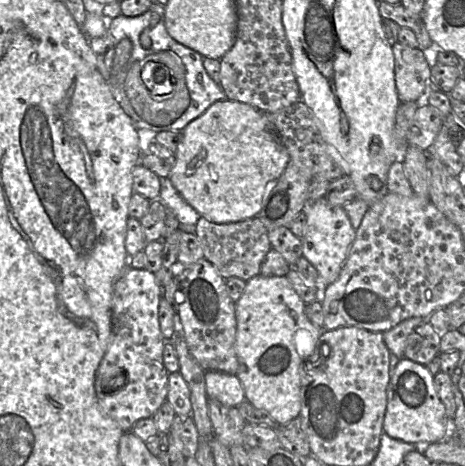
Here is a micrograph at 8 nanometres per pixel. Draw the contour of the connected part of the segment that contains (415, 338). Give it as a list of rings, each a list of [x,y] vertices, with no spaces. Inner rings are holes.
[[[425,321],[408,336],[404,358],[427,366],[440,353],[440,340],[441,336]]]

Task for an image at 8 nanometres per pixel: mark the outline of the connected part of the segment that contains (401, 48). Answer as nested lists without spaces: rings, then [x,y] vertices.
[[[402,43],[392,45],[395,62],[395,83],[400,103],[417,101],[425,91],[433,90],[430,84],[431,67],[423,51]]]

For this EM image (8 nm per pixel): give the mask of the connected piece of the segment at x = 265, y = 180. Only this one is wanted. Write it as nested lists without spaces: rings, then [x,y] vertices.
[[[226,98],[212,104],[183,130],[169,179],[182,198],[208,221],[226,224],[256,217],[272,185],[290,161],[286,148],[270,126],[265,113],[268,112]]]

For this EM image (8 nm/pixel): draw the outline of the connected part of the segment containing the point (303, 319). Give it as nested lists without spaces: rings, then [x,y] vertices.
[[[260,274],[246,281],[244,292],[235,303],[235,352],[238,359],[236,375],[243,385],[246,400],[257,409],[265,411],[278,425],[287,424],[300,415],[300,368],[314,352],[322,332],[321,328],[306,317],[304,305],[286,276]]]

